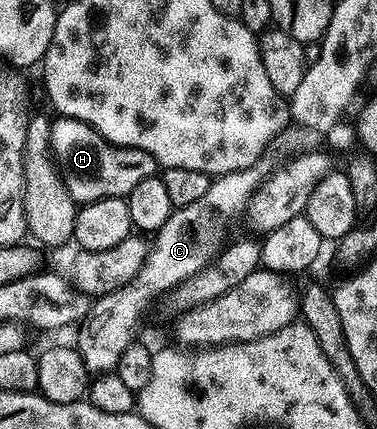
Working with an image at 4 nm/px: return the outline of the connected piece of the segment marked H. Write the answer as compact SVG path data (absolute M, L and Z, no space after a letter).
M58 116L51 123L48 151L62 187L78 206L104 198L125 198L139 182L155 175L160 168L152 154L144 150L116 146L105 140L91 124L67 116Z

